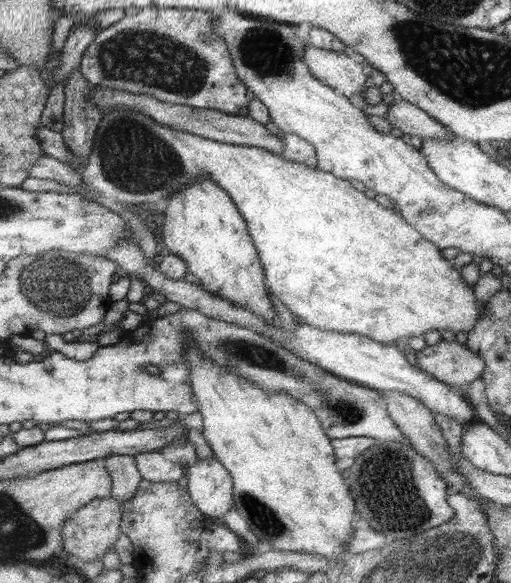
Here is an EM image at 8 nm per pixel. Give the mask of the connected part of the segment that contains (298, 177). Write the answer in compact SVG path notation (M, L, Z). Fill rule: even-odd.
M114 107L102 113L85 163L79 172L81 188L36 177L26 177L17 187L33 192L77 193L106 207L126 221L131 237L143 249L146 258L152 260L156 253L154 235L126 208L142 203L161 205L172 197L171 193L206 176L227 193L247 222L271 295L280 300L295 319L318 329L360 334L383 345L396 345L399 341L431 331L468 333L481 318L481 311L485 311L486 303L481 305L475 300L474 289L462 280L452 261L441 258L440 249L408 225L398 213L368 199L352 188L348 180L300 162L288 161L270 150L211 141L187 131L160 126L152 118L134 110Z

